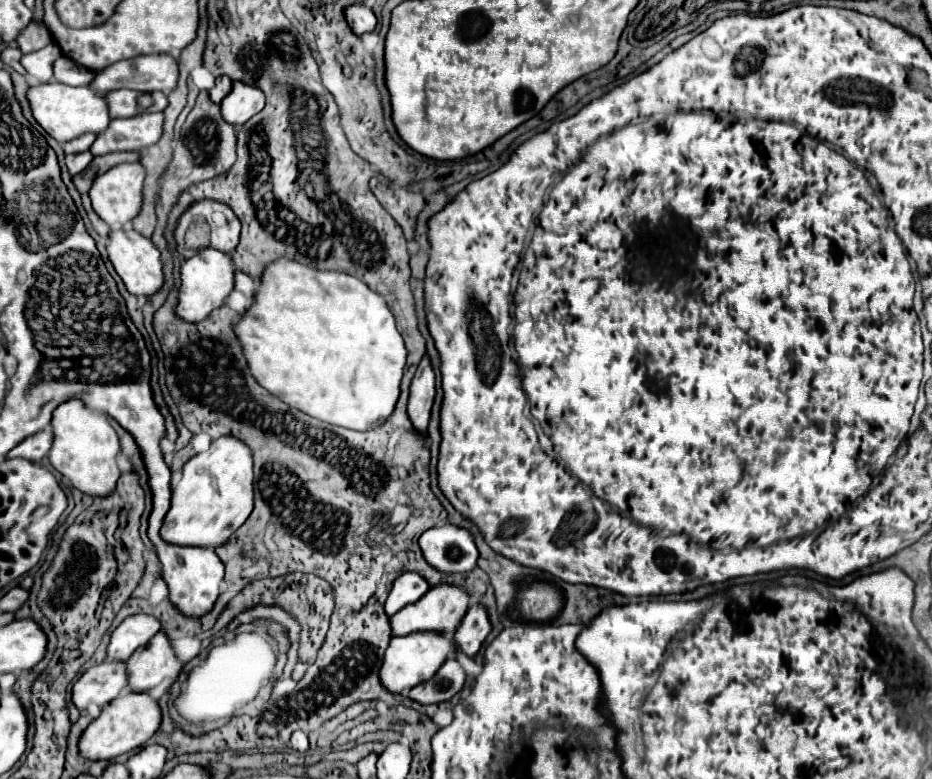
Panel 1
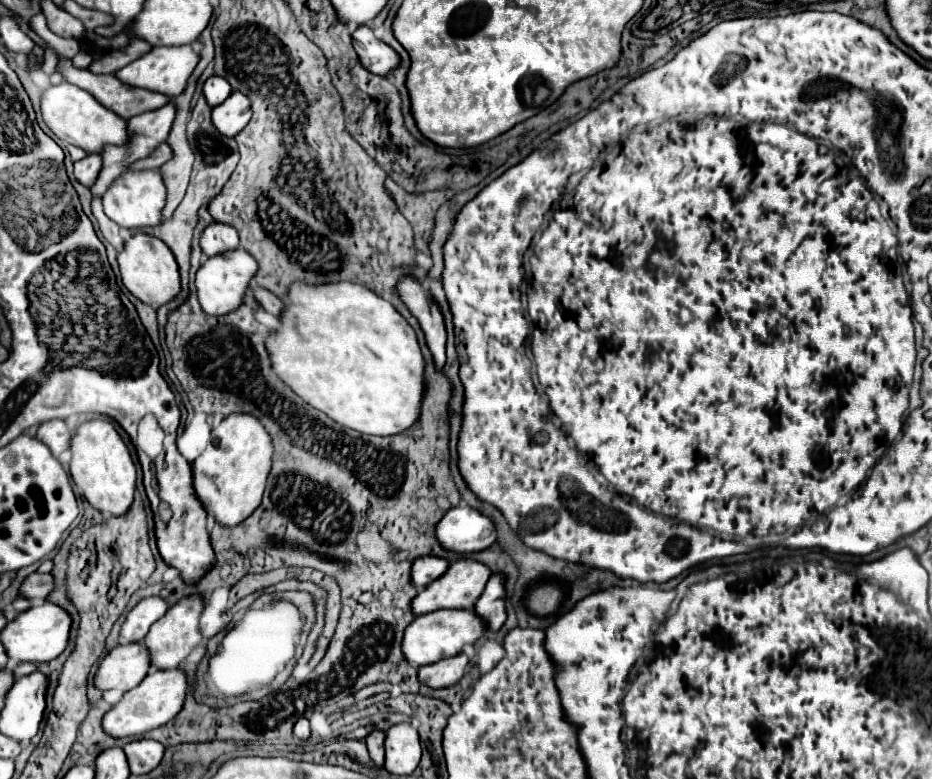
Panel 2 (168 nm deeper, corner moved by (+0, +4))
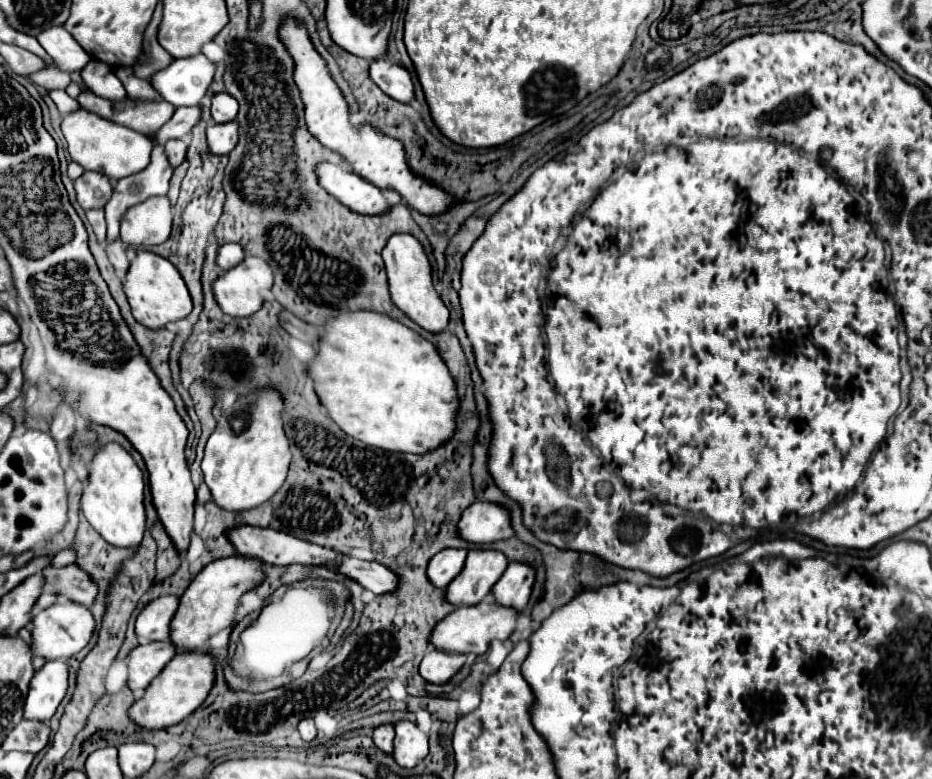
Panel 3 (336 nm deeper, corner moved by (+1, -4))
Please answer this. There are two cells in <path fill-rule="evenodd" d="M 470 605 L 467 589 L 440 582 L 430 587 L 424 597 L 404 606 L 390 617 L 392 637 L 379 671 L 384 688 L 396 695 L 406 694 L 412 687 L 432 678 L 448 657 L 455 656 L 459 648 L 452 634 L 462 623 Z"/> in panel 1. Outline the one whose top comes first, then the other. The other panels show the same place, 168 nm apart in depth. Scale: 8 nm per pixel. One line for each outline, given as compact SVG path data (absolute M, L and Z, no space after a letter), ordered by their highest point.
M446 582L436 583L436 586L430 587L424 597L419 598L413 604L404 606L394 616L390 617L391 635L404 636L412 631L422 630L445 631L445 633L451 635L462 623L470 605L470 595L463 586Z
M422 630L404 636L392 636L379 671L380 682L386 690L396 695L406 694L412 687L432 678L443 662L448 657L455 656L458 650L453 635L448 635L445 631Z

